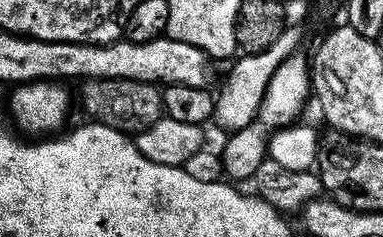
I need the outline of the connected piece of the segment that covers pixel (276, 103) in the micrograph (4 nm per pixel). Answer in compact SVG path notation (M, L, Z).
M294 54L283 61L274 72L264 93L264 98L259 106L256 120L228 135L229 140L226 142L223 150L220 151L220 162L223 164L224 175L233 182L237 180L252 179L257 168L267 158L268 134L294 125L305 102L310 97L310 71L306 57L300 54Z

